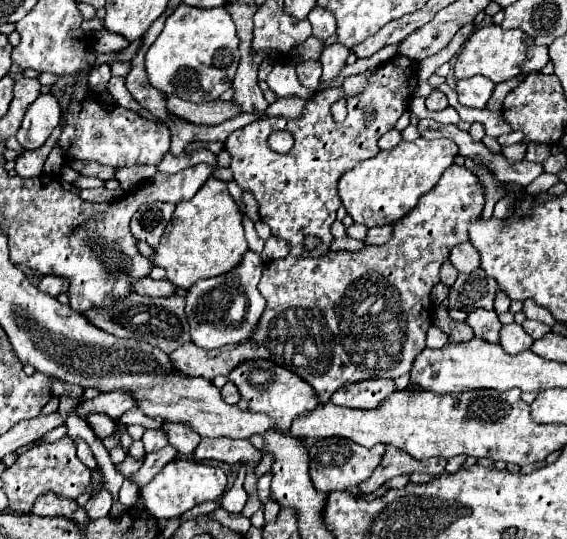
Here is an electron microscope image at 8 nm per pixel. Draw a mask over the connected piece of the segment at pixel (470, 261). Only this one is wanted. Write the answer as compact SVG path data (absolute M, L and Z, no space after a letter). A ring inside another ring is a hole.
M470 242L454 246L450 252L450 262L458 272L474 272L476 268L480 268L480 256Z

